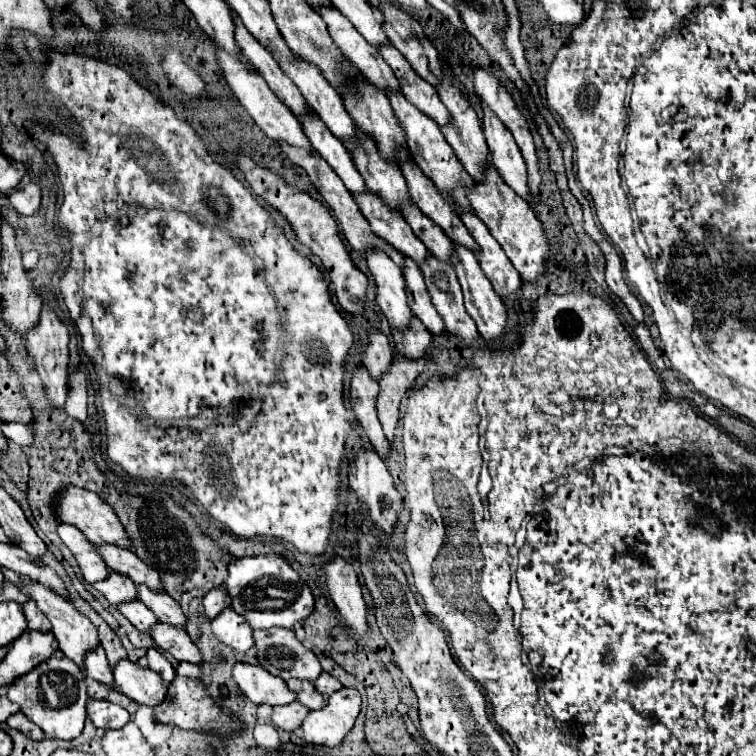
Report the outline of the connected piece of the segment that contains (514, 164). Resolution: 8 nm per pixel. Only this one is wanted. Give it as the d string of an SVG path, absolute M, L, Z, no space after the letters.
M480 101L484 117L482 117L482 127L486 135L486 143L490 147L492 155L492 165L496 165L498 173L504 175L504 181L524 199L528 199L528 173L526 173L526 163L522 159L522 153L512 137L512 133L506 129L506 125L500 123L500 119L490 111L490 107Z

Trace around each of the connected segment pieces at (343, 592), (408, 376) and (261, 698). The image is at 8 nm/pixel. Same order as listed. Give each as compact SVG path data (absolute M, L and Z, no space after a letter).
M336 555L332 561L324 565L324 571L334 605L338 607L344 621L352 627L354 635L362 639L368 631L368 623L366 623L368 609L362 599L362 589L354 567Z
M394 353L394 361L390 369L382 373L378 379L378 385L380 385L380 395L376 399L378 419L382 423L384 435L390 441L394 439L398 413L400 413L400 401L416 383L416 377L420 375L420 371L422 371L422 359L406 361L404 357L398 357L398 353Z
M236 663L234 665L234 679L244 695L256 705L288 705L296 701L296 693L288 689L286 681L268 673L264 667Z

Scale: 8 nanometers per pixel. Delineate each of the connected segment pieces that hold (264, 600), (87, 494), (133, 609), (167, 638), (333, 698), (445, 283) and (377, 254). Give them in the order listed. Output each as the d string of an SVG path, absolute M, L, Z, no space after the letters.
M278 553L236 559L228 565L228 579L224 585L232 597L232 609L246 617L252 629L268 629L274 625L292 627L314 611L314 595L310 587L306 581L302 585L302 577Z
M64 489L64 497L54 503L54 509L64 523L78 527L96 545L132 545L132 539L120 525L114 509L92 491Z
M134 601L134 603L128 603L128 605L118 605L118 609L138 631L146 633L152 625L158 623L156 615L140 601Z
M160 623L160 625L156 625L156 629L152 629L150 635L158 643L158 647L164 651L170 651L170 655L176 661L186 661L192 665L202 663L202 655L198 651L198 647L192 643L192 639L188 637L188 633L182 627Z
M340 689L328 697L328 705L318 711L310 711L304 719L302 735L314 745L336 747L354 727L360 713L362 697L356 689Z
M428 257L420 265L424 273L424 283L430 293L432 305L440 313L440 317L446 323L446 329L454 333L462 343L472 343L478 337L478 329L468 317L462 301L462 289L456 277L456 271L450 263L440 261L436 257Z
M368 249L364 259L374 277L376 303L380 305L382 313L388 317L390 325L406 327L412 319L412 311L408 309L408 297L400 267L382 249Z

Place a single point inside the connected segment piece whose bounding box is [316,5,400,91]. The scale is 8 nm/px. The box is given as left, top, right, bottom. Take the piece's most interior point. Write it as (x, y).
(367, 59)

